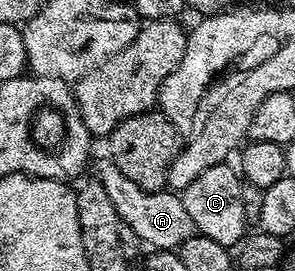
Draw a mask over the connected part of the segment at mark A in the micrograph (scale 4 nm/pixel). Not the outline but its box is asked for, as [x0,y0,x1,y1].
[96,161,195,251]

